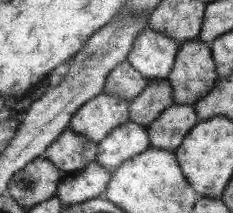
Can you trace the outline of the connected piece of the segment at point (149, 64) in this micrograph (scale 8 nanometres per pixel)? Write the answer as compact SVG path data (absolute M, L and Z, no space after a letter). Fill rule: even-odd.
M144 27L136 34L126 61L146 80L167 78L179 45L172 36Z

